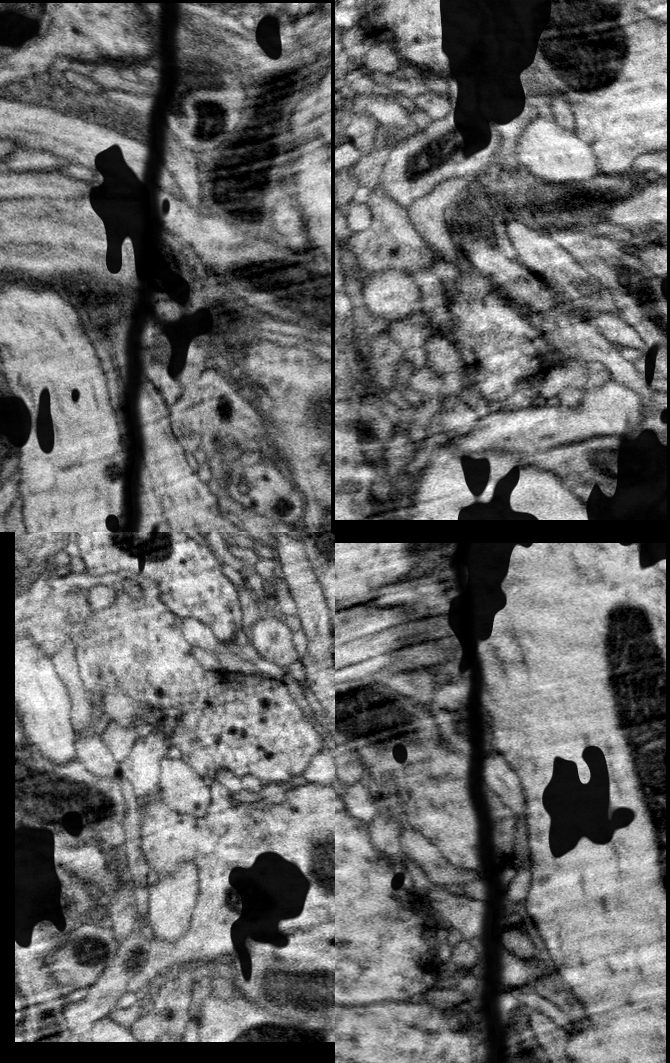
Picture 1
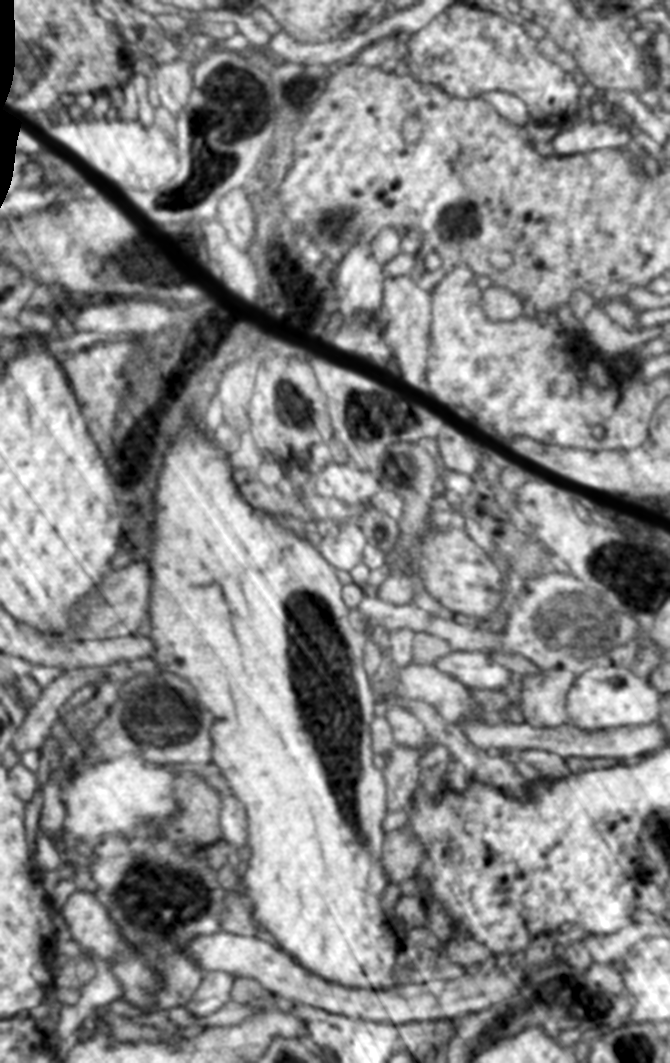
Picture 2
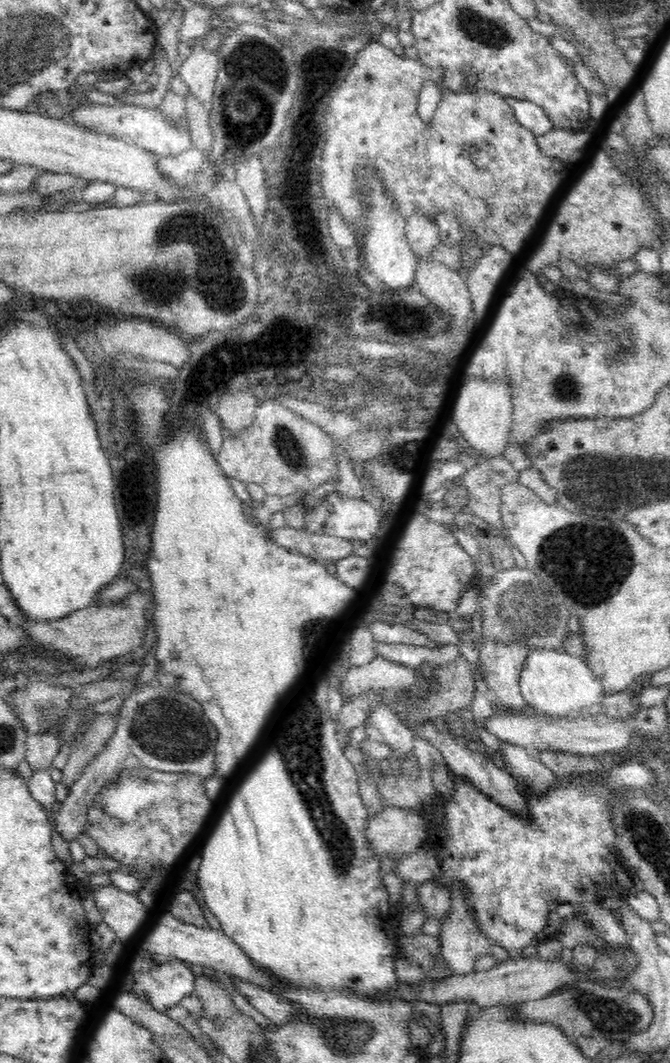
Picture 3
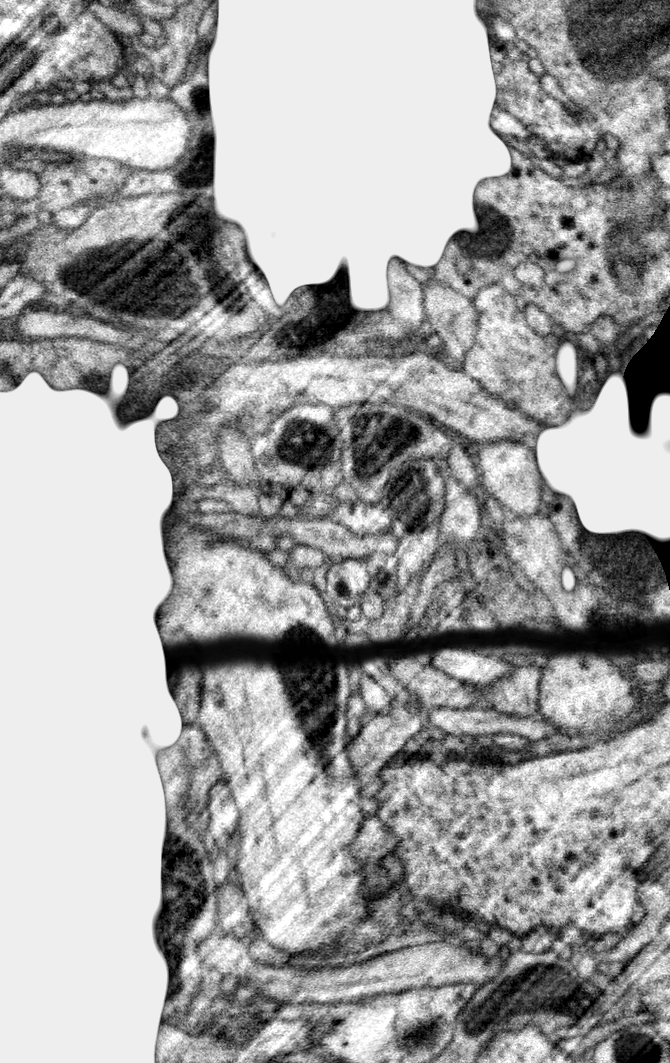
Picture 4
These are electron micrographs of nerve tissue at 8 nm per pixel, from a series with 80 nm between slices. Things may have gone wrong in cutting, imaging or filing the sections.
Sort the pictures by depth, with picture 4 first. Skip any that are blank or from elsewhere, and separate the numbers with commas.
4, 2, 3, 1

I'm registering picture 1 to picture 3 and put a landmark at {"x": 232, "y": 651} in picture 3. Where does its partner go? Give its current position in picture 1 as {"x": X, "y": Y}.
{"x": 515, "y": 631}

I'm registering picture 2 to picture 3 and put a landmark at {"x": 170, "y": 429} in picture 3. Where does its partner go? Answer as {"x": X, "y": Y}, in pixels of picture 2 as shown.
{"x": 168, "y": 391}

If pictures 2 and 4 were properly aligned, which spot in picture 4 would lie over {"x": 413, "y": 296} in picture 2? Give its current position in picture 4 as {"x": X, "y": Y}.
{"x": 447, "y": 290}

